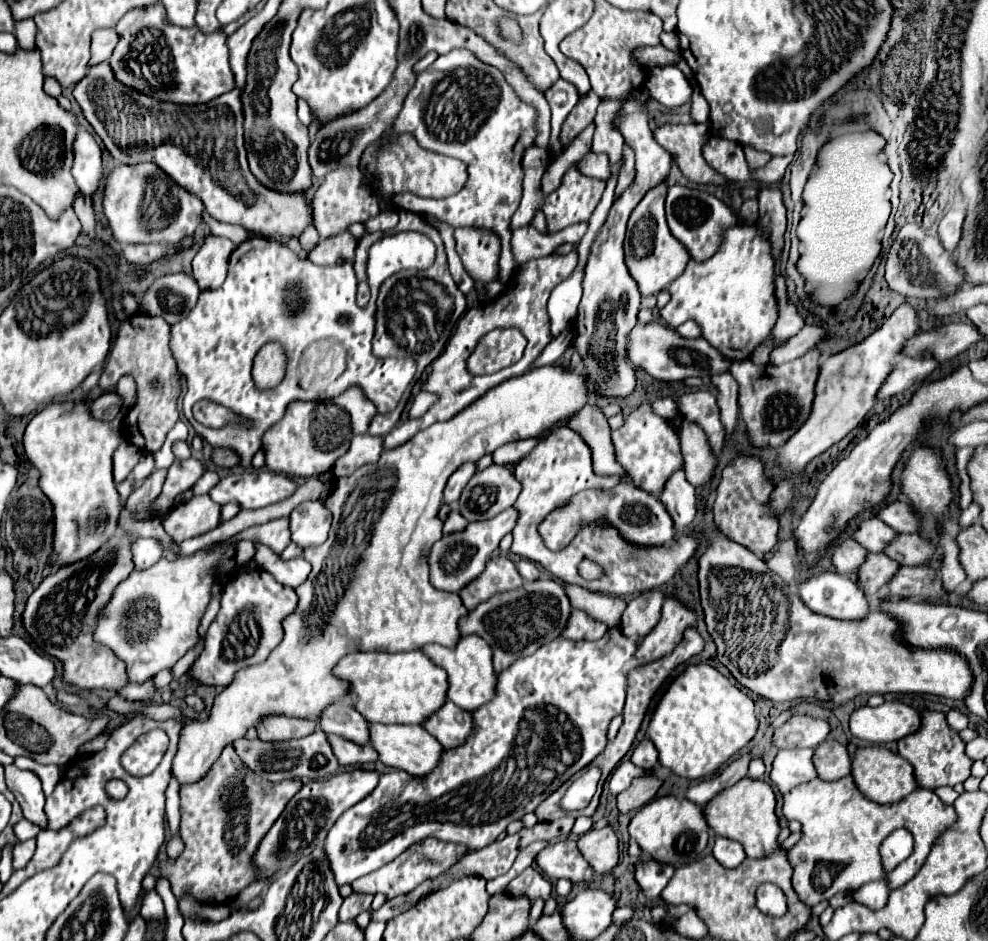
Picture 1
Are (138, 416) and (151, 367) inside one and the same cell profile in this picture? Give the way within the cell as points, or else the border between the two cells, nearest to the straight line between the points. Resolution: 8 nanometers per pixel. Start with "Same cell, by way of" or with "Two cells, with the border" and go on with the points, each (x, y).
Same cell, by way of (148, 392)

